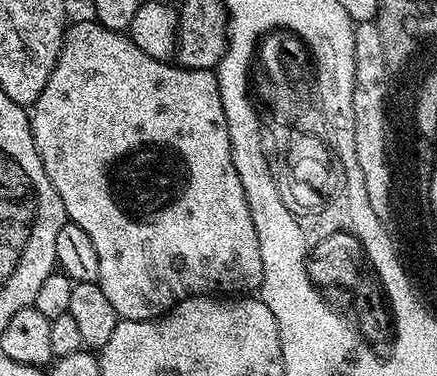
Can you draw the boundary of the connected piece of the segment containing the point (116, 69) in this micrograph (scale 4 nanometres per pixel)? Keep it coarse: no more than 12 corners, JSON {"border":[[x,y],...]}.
{"border":[[67,27],[29,117],[121,319],[254,294],[217,75]]}

